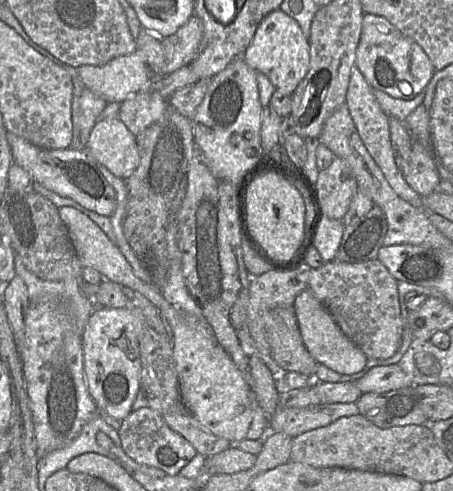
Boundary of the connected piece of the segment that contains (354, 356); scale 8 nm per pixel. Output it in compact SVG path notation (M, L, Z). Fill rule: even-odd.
M301 291L293 306L302 340L317 363L344 375L356 374L365 367L368 359L364 352L342 332L330 312L311 291Z

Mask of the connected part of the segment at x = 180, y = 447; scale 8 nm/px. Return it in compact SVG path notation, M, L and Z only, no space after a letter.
M149 407L129 413L118 429L124 452L138 463L159 468L169 475L178 475L197 453L196 449L179 433L173 431L161 415Z

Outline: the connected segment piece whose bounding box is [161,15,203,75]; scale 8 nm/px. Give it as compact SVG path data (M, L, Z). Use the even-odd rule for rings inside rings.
M193 15L174 34L161 39L167 75L190 64L197 54L202 36L202 24Z

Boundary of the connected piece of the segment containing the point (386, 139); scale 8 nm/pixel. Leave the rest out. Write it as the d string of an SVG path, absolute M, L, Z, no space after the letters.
M356 64L352 67L351 70L350 81L346 94L346 105L365 147L367 148L376 164L382 170L385 178L387 179L394 192L413 207L417 209L423 209L427 215L429 213L433 213L424 209L421 196L409 186L408 182L399 170L395 161L394 151L390 138L390 129L388 123L389 117L381 109L373 93L373 88L367 82Z

